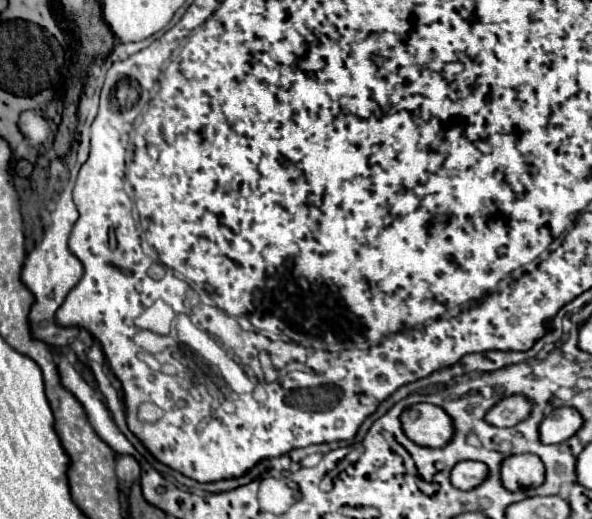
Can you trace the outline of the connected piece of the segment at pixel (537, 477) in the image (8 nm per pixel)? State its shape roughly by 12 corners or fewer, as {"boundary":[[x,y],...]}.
{"boundary":[[509,455],[501,463],[507,491],[543,483],[537,455]]}

